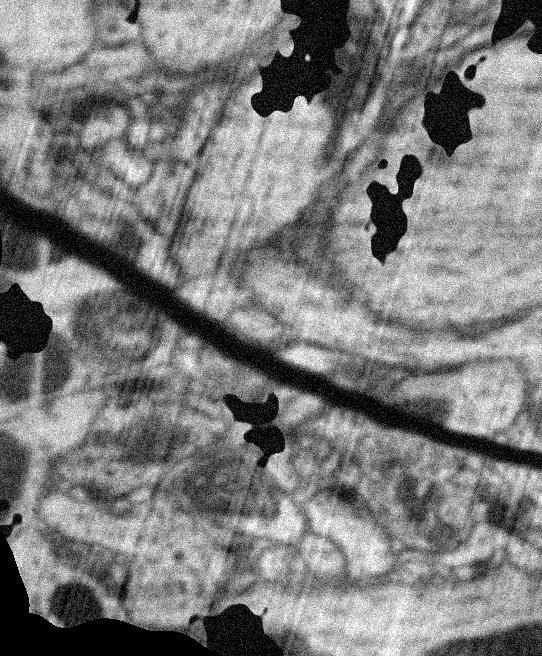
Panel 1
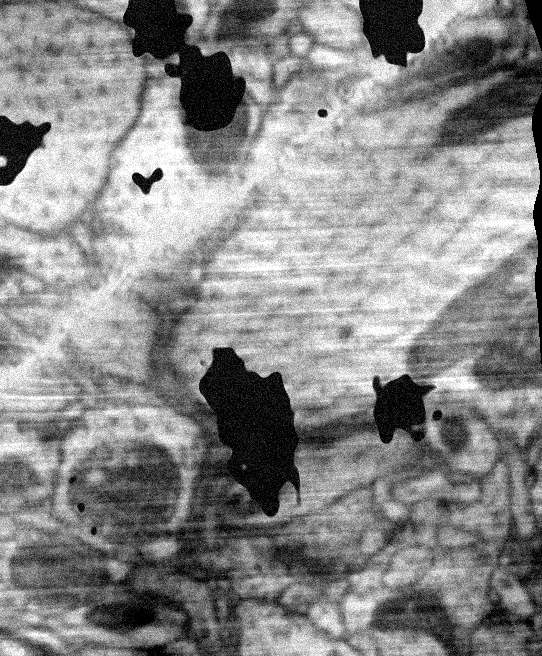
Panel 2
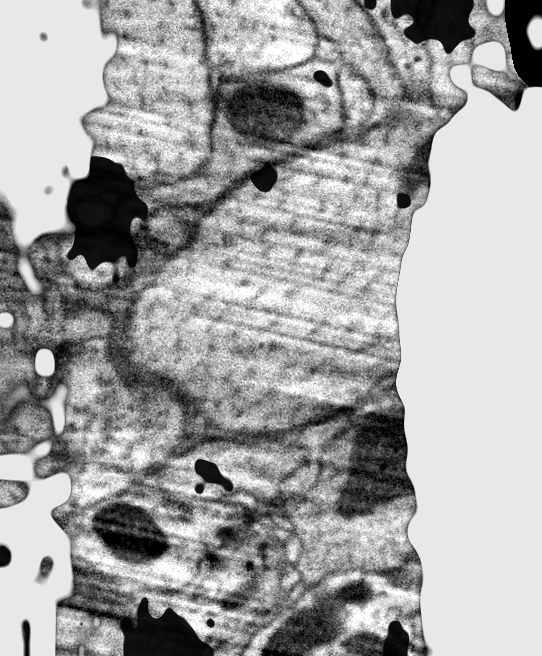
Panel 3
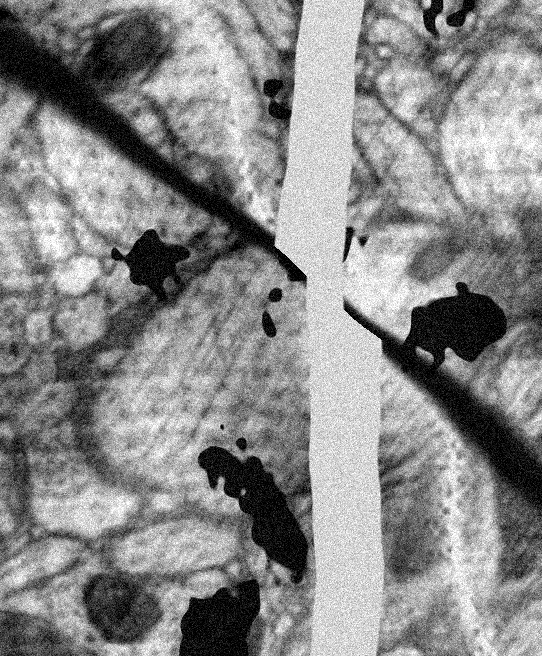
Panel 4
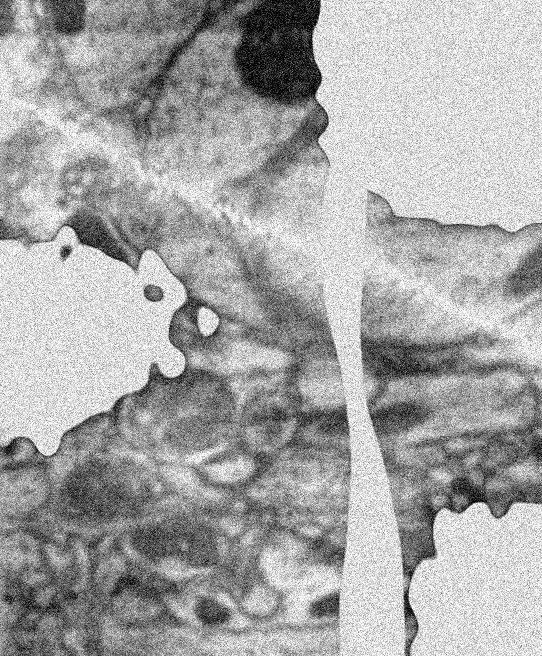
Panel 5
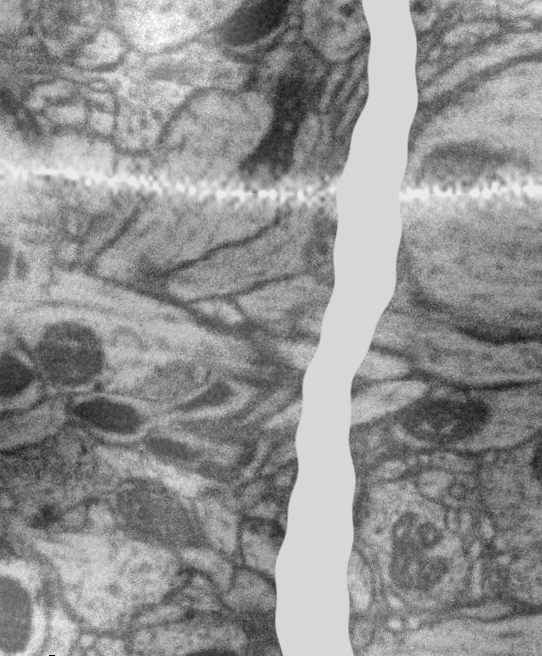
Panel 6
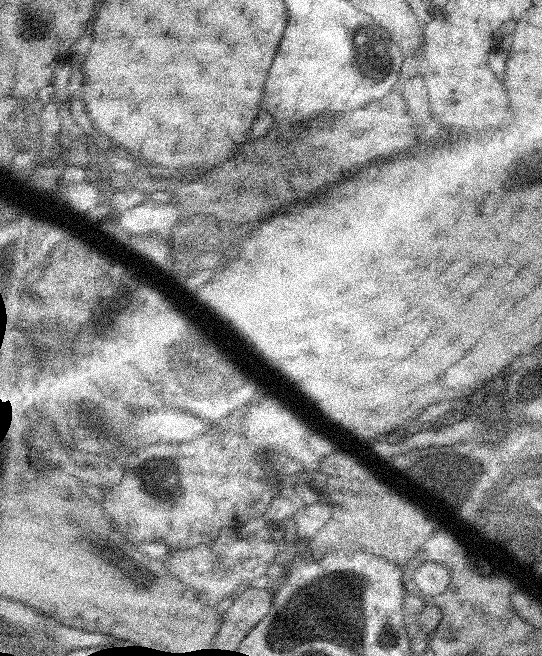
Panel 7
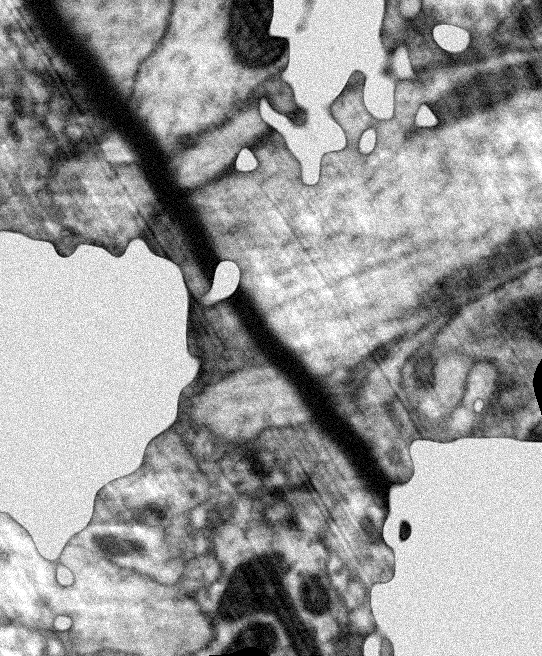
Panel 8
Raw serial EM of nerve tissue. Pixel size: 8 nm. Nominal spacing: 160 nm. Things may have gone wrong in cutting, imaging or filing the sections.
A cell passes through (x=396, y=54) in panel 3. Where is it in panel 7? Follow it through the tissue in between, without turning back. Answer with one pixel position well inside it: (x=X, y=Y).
(x=463, y=91)

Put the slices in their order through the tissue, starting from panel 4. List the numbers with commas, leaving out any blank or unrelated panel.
4, 3, 7, 8, 2, 5, 1, 6

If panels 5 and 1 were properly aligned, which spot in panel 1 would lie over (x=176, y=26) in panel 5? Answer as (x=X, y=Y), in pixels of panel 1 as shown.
(x=265, y=13)

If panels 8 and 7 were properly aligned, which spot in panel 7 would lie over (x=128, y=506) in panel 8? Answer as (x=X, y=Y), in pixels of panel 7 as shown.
(x=199, y=516)

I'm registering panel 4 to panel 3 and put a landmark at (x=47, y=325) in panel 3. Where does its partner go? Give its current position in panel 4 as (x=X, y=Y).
(x=41, y=387)

